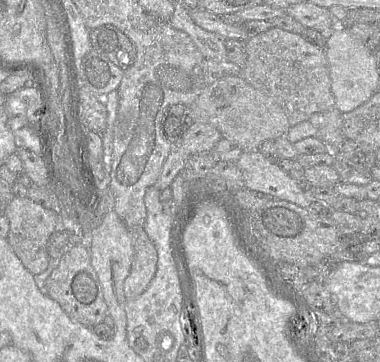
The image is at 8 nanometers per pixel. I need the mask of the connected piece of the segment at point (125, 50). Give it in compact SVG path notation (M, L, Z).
M102 25L89 33L91 49L105 55L123 71L130 68L136 60L133 42L113 25Z

